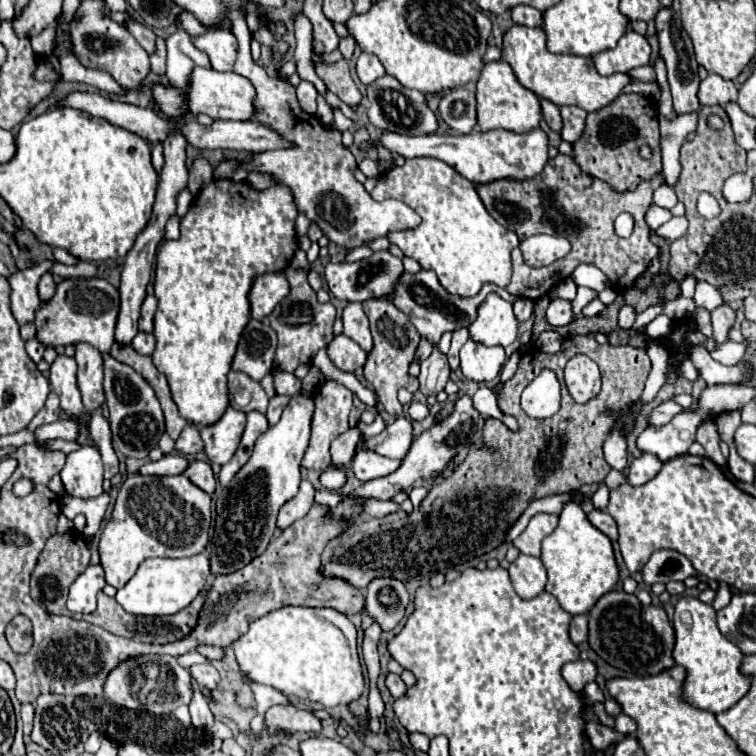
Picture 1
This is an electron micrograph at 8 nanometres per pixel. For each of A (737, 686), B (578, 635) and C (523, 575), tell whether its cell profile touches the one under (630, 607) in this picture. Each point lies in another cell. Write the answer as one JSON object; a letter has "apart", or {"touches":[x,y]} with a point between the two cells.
{"A":{"touches":[674,643]},"B":{"touches":[588,627]},"C":"apart"}

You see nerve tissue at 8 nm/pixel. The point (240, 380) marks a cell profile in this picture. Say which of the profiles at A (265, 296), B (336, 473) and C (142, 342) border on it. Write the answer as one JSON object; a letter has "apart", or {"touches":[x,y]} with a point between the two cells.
{"A":"apart","B":"apart","C":"apart"}

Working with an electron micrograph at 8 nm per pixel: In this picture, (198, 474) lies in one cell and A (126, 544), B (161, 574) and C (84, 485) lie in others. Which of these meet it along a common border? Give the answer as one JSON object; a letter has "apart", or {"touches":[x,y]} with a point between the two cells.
{"A":{"touches":[196,485]},"B":"apart","C":"apart"}

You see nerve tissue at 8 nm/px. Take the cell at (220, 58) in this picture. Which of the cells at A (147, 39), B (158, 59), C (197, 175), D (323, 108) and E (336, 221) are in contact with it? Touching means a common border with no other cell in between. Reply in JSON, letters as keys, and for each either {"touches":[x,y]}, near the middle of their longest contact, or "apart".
{"A":"apart","B":"apart","C":"apart","D":"apart","E":{"touches":[237,50]}}

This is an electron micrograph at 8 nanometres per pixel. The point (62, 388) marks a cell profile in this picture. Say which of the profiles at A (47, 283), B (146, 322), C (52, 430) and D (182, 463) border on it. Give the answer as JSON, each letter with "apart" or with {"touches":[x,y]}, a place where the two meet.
{"A":"apart","B":"apart","C":{"touches":[71,417]},"D":"apart"}

